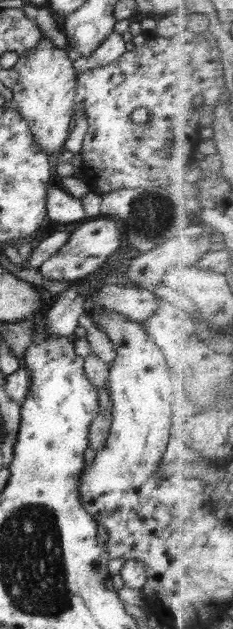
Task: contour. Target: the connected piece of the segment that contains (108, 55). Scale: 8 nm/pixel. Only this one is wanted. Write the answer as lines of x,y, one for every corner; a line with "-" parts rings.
113,31
93,53
90,53
87,57
80,56
75,59
73,67
80,69
82,72
95,69
117,61
123,53
125,53
125,41
122,38
122,34

